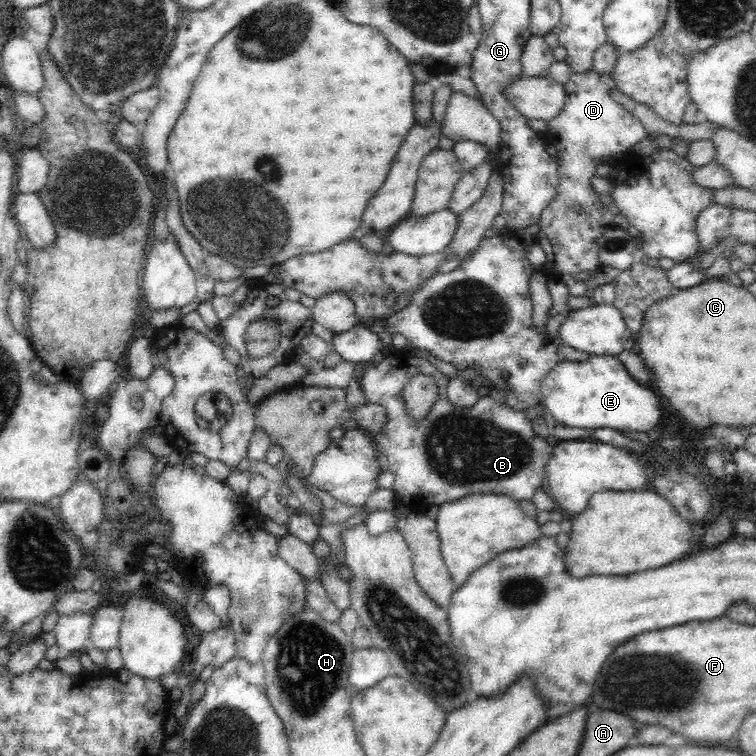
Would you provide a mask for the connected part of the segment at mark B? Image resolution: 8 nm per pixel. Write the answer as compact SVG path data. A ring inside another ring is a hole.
M404 349L394 350L390 357L377 366L370 366L362 374L360 387L366 396L366 400L382 406L386 409L388 420L380 432L374 434L377 446L388 457L387 471L394 475L391 489L394 491L395 500L407 512L421 513L433 504L441 504L458 500L462 496L474 493L494 493L510 496L515 501L531 500L538 489L544 489L546 485L546 465L553 454L553 446L538 436L532 429L531 420L526 417L524 411L514 410L500 402L496 398L484 396L471 408L454 406L447 397L447 385L449 378L432 363ZM422 373L430 375L438 384L439 396L436 402L430 406L428 416L424 416L420 422L415 422L407 416L406 405L402 399L402 392L406 382L410 382L411 376Z

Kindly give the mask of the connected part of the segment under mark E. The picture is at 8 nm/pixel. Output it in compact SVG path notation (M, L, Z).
M590 355L582 362L559 361L547 371L541 392L547 412L570 428L613 428L630 434L632 430L650 432L662 422L658 394L637 382L616 355Z

